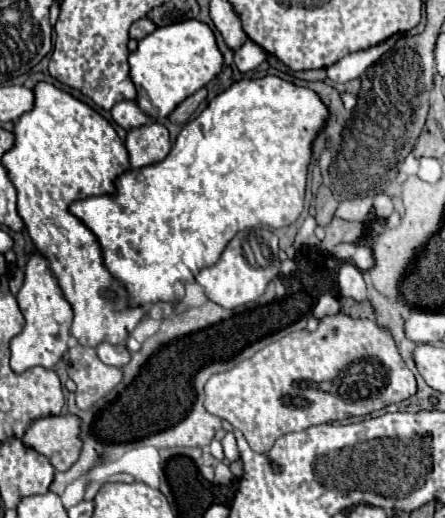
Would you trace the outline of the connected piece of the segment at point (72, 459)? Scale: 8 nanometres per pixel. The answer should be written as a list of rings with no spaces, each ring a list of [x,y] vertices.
[[[71,414],[41,418],[31,424],[21,442],[43,454],[57,472],[65,472],[77,462],[81,452],[81,442],[77,442],[79,424]]]

